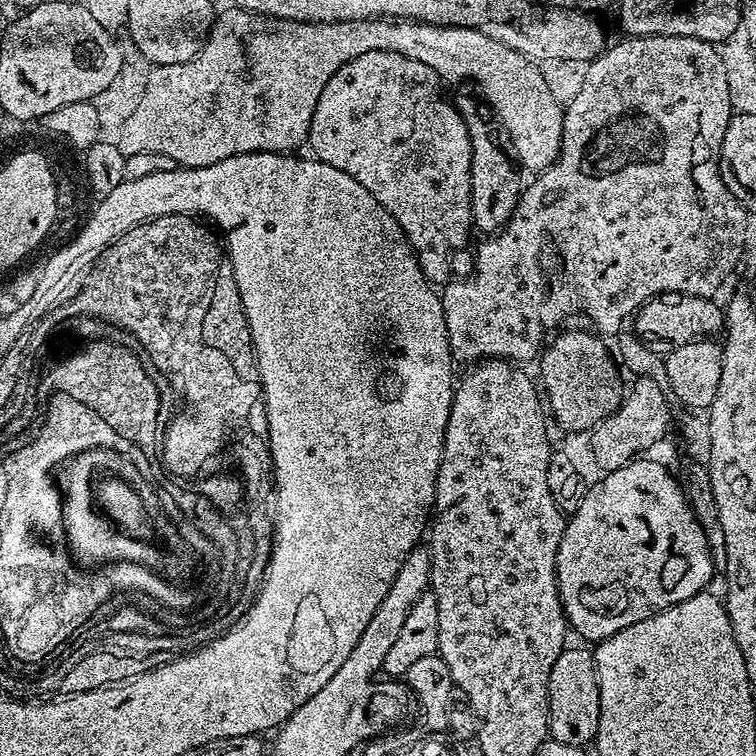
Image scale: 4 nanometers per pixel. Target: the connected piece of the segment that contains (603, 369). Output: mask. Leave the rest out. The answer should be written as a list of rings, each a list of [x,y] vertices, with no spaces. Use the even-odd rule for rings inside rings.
[[[561,331],[556,334],[561,336],[553,335],[538,357],[538,380],[546,397],[547,411],[553,421],[556,419],[561,424],[561,429],[569,432],[586,432],[593,429],[600,420],[615,412],[622,401],[617,361],[614,356],[612,361],[612,356],[604,345],[607,343],[595,331],[587,331]]]

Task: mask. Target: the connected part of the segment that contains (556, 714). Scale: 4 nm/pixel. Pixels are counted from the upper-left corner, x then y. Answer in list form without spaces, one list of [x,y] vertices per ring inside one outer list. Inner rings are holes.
[[[580,646],[584,648],[565,647],[562,654],[558,654],[558,662],[554,662],[554,666],[550,670],[550,682],[548,683],[548,735],[551,739],[569,744],[570,746],[588,746],[595,741],[596,731],[598,730],[598,722],[600,721],[600,687],[598,686],[598,674],[596,673],[596,658],[593,649],[588,646]]]

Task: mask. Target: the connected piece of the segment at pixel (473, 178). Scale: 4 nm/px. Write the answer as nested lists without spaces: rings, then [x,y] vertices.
[[[474,110],[466,112],[463,117],[471,144],[470,184],[473,225],[477,231],[482,230],[481,233],[494,234],[513,216],[517,202],[520,201],[521,173],[517,170],[513,159],[510,156],[508,158],[492,140],[492,132],[496,128],[491,119],[486,120]]]

